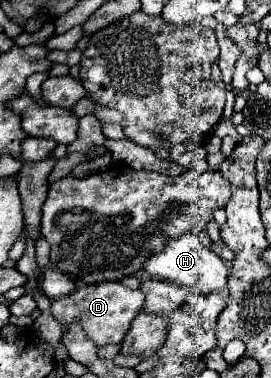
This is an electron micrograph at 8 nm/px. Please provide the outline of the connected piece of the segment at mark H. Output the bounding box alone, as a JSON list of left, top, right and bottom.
[144,234,228,294]

